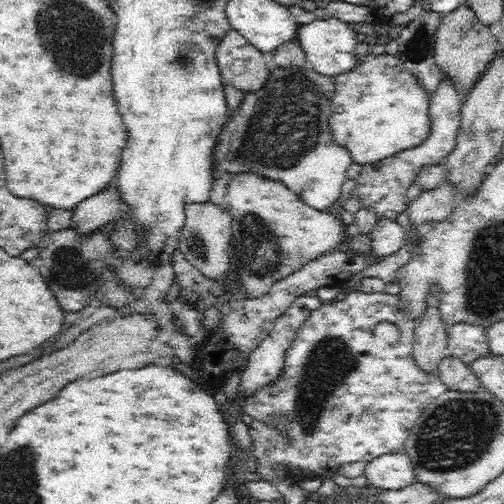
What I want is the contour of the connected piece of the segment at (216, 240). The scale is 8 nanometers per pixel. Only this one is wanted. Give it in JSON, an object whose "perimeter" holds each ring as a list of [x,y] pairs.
{"perimeter":[[[210,200],[206,203],[195,203],[185,207],[186,220],[180,232],[179,249],[185,254],[186,260],[192,263],[206,278],[220,280],[228,274],[230,268],[230,213],[221,205]]]}

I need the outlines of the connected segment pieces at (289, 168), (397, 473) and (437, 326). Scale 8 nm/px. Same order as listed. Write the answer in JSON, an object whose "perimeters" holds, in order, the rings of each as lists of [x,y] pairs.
{"perimeters":[[[[311,66],[282,68],[270,72],[266,84],[256,92],[244,92],[244,100],[238,112],[226,120],[212,160],[213,178],[222,174],[250,172],[274,181],[284,182],[287,188],[300,196],[308,206],[320,210],[328,209],[339,200],[342,185],[347,180],[348,166],[353,163],[347,148],[332,140],[330,117],[332,97],[335,93],[332,76],[324,76]]],[[[404,451],[382,454],[371,460],[363,475],[368,486],[381,490],[400,490],[416,480],[410,457]]],[[[432,284],[425,292],[424,317],[415,326],[412,340],[413,357],[424,371],[438,373],[440,361],[448,356],[446,324],[440,319],[439,288]]]]}

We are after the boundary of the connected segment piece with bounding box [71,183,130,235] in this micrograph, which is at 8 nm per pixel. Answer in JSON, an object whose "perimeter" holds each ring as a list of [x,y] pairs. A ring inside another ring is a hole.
{"perimeter":[[[111,183],[104,192],[86,198],[76,206],[71,227],[76,233],[90,235],[114,220],[124,220],[128,210],[128,205],[120,199],[116,184]]]}

